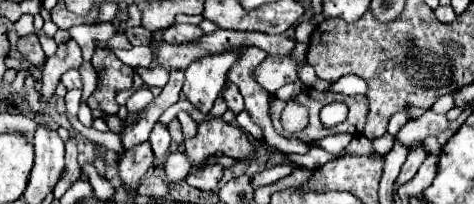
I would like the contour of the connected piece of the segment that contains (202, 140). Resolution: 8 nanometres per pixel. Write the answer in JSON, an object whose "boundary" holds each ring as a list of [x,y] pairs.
{"boundary":[[[216,117],[198,123],[198,133],[184,141],[184,151],[194,165],[200,165],[214,153],[250,161],[256,155],[256,145],[240,127],[228,125],[222,117]]]}

